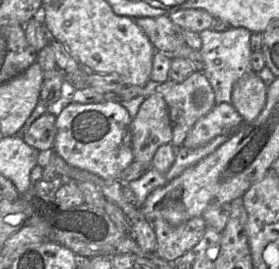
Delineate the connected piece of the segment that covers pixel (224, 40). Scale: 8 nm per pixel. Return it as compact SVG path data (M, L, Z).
M230 28L224 31L206 29L199 33L202 39L200 52L205 61L204 74L208 78L215 93L215 101L232 103L232 92L235 83L245 74L253 72L250 45L252 32L247 28Z

